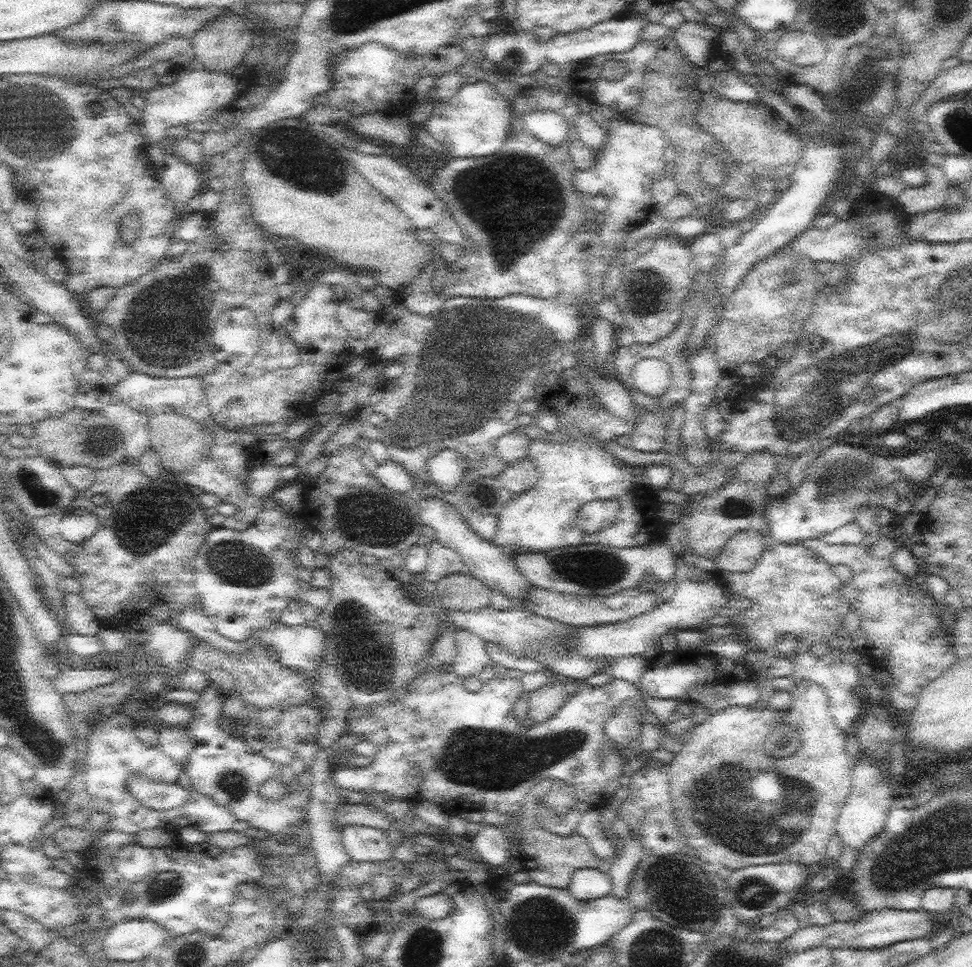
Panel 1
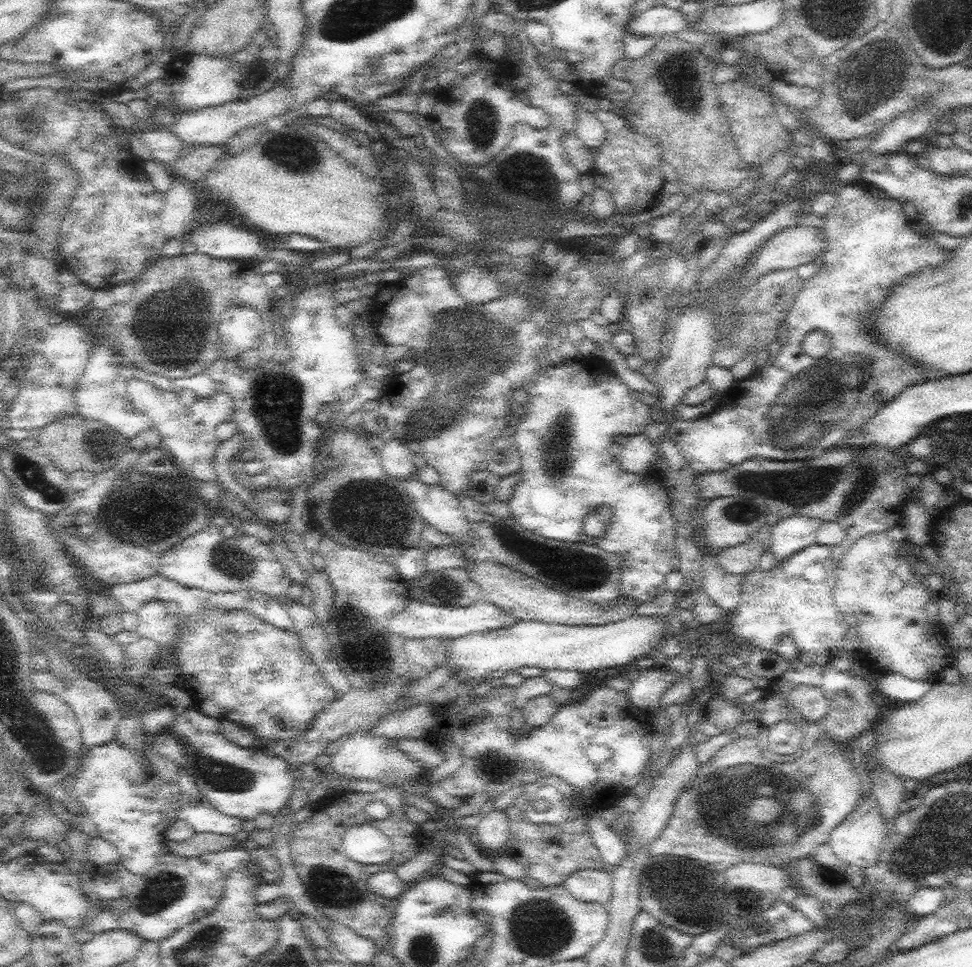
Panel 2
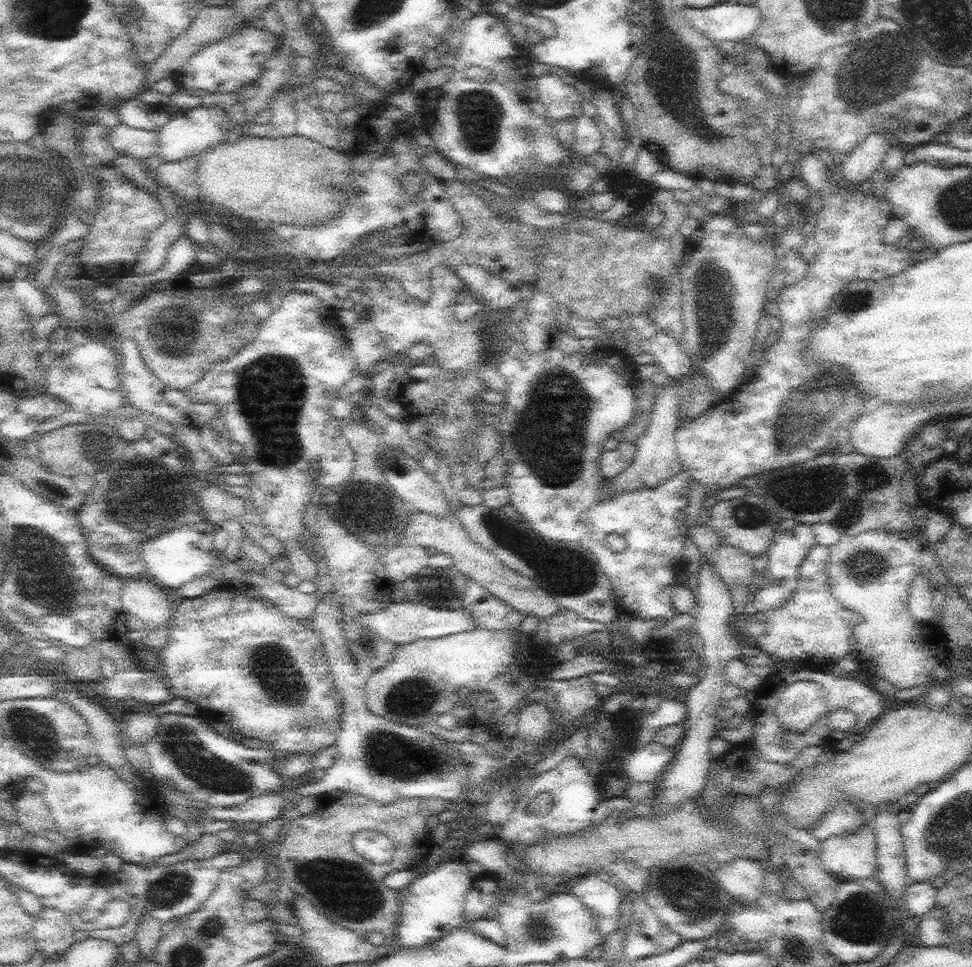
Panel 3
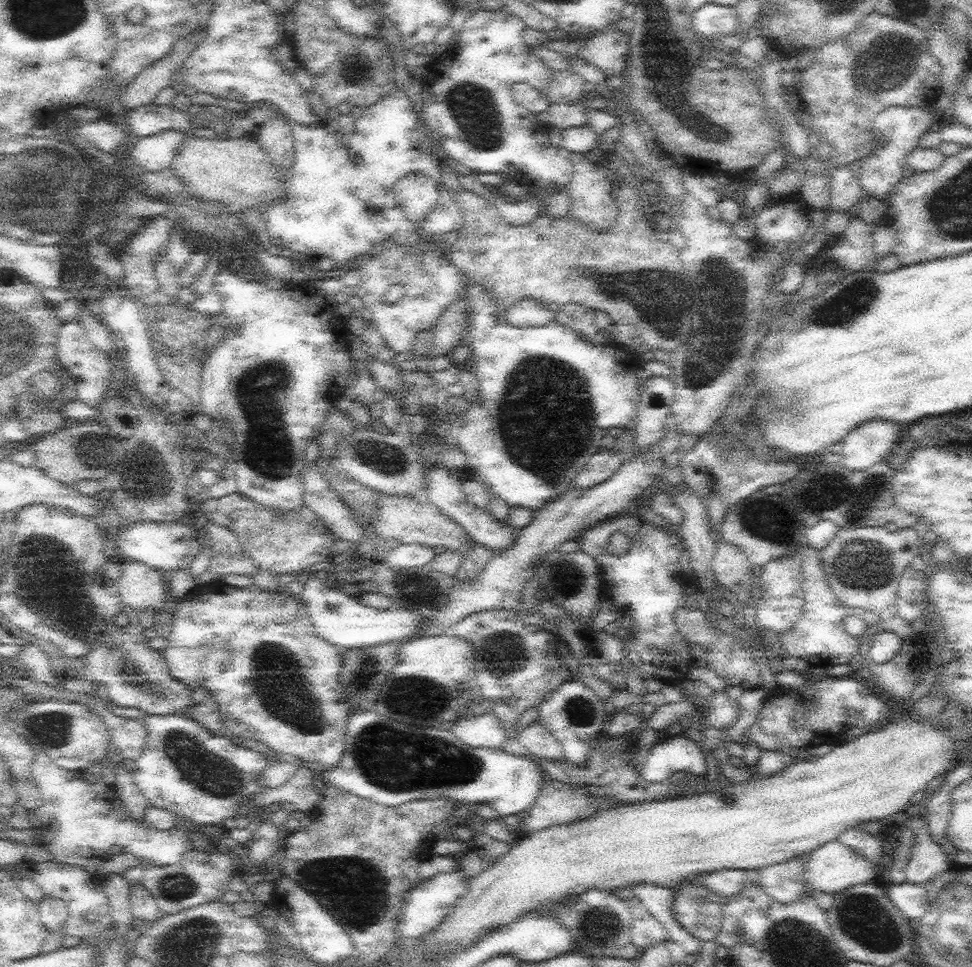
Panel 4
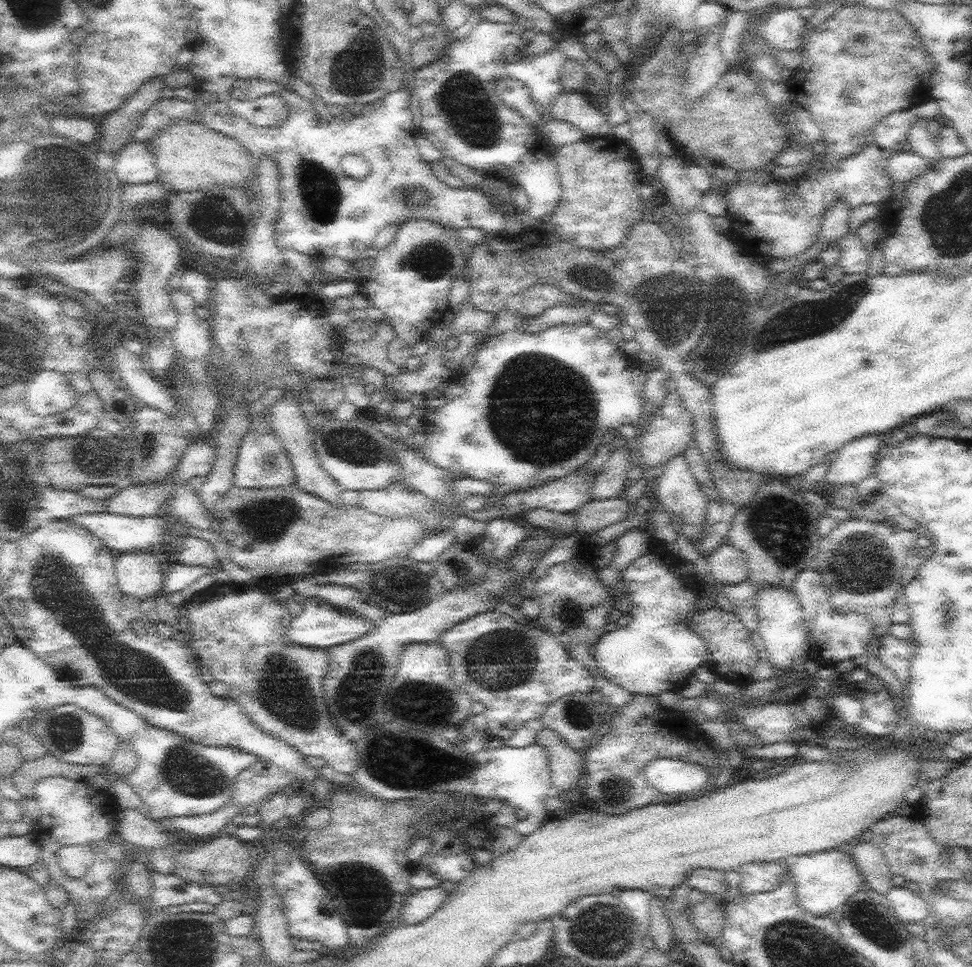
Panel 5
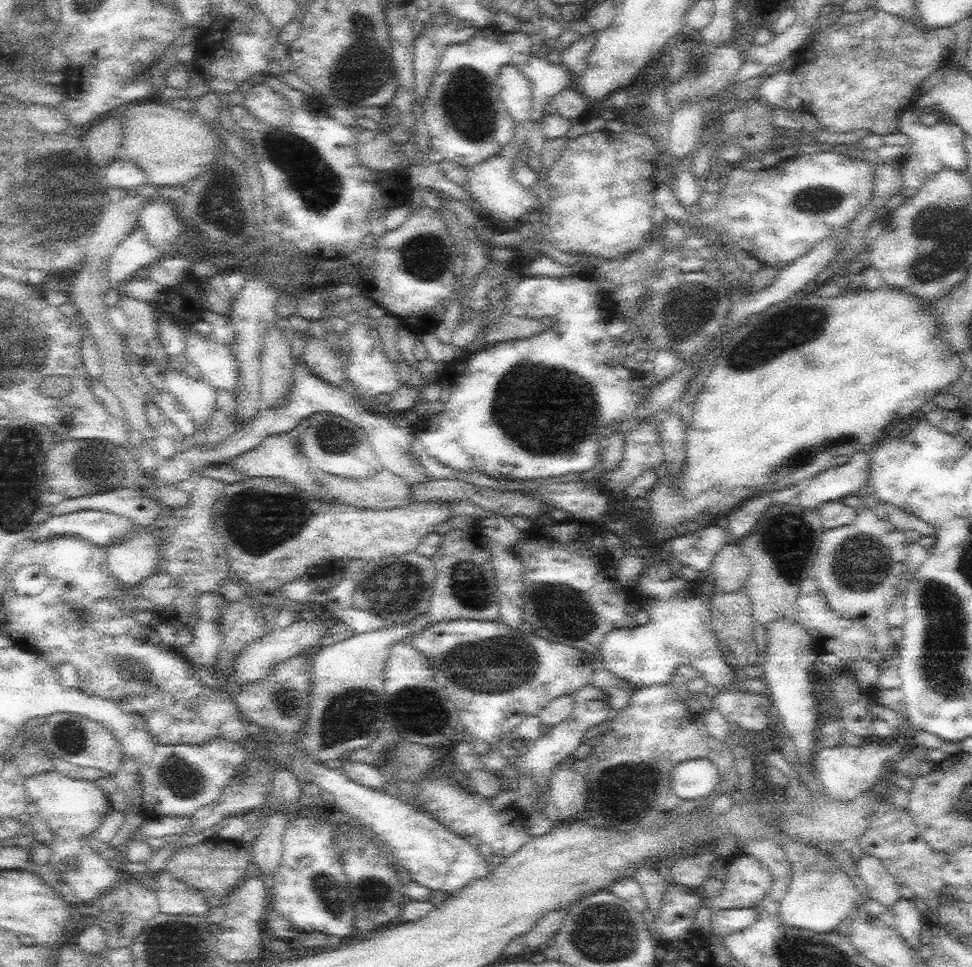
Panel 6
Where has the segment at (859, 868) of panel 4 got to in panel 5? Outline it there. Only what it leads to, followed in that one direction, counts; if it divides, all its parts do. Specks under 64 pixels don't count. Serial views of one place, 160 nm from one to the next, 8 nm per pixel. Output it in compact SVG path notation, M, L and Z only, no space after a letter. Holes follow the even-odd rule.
M831 848L814 854L806 854L790 859L791 872L795 880L798 904L816 916L827 915L830 910L838 910L865 887L865 876L860 872L854 857L847 848Z

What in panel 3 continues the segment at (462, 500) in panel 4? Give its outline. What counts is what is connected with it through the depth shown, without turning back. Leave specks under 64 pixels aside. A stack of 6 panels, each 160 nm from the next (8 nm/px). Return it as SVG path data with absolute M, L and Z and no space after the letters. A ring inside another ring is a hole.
M484 504L461 506L456 513L452 510L451 512L458 516L464 528L478 544L496 554L500 562L506 564L511 570L534 580L536 584L547 590L548 594L551 594L563 608L574 610L580 617L602 624L610 624L619 620L620 612L616 604L611 580L608 575L602 572L597 556L589 548L581 547L575 542L550 540L548 537L534 532L526 521L508 517L501 509L492 509Z

